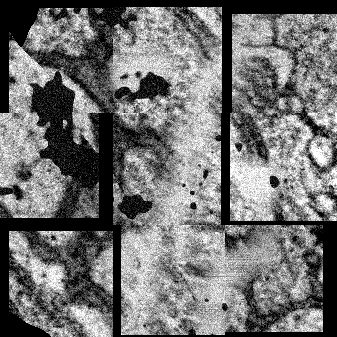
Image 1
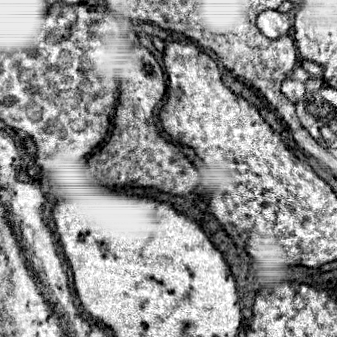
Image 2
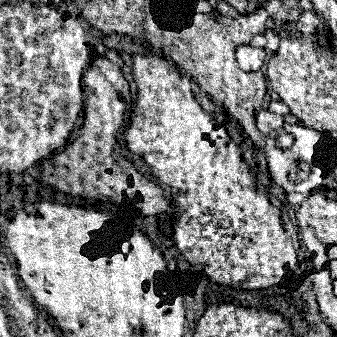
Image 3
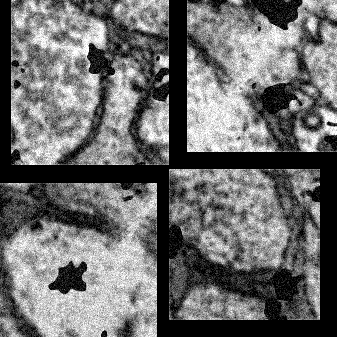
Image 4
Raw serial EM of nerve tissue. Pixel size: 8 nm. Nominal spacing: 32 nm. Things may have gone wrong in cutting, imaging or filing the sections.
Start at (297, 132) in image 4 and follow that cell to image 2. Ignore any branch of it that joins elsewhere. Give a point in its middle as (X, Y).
(336, 113)

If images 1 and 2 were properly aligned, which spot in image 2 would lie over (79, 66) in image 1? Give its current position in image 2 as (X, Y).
(250, 292)

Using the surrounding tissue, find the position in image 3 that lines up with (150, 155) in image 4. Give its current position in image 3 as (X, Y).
(135, 161)

